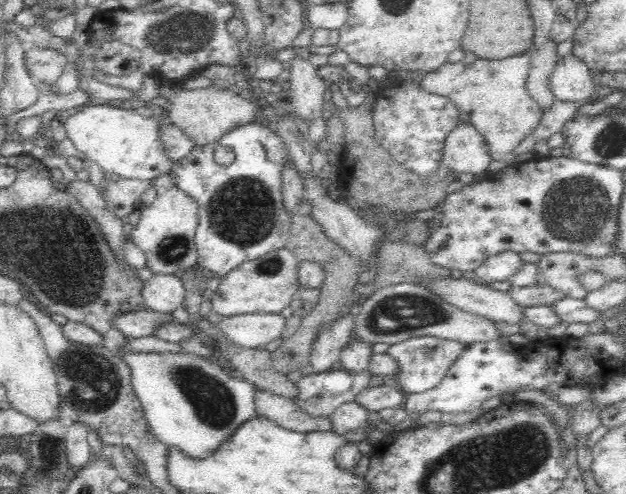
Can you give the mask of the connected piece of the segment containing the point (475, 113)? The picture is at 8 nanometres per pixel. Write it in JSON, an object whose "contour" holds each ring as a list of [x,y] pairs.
{"contour":[[[514,56],[510,58],[490,61],[477,59],[474,64],[464,65],[462,62],[446,62],[440,68],[434,69],[424,74],[420,82],[414,82],[418,90],[423,90],[430,94],[446,97],[453,102],[458,109],[459,118],[470,121],[476,125],[482,135],[484,142],[493,160],[504,160],[511,156],[513,151],[520,146],[520,142],[534,132],[541,117],[539,104],[526,92],[525,80],[529,67],[529,56]]]}

